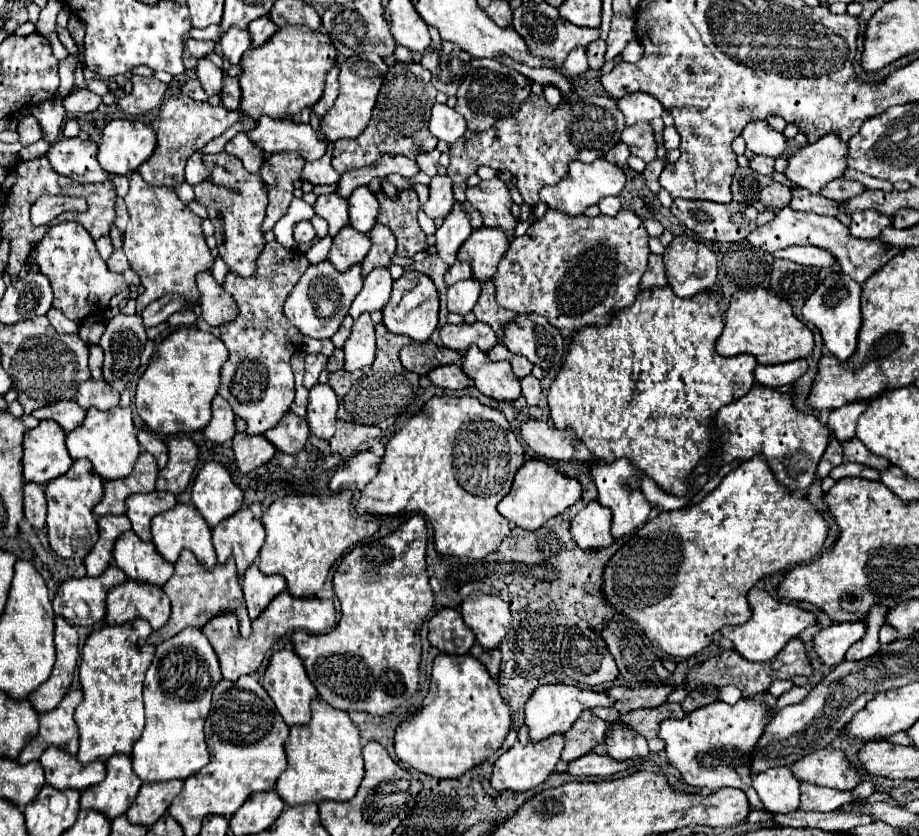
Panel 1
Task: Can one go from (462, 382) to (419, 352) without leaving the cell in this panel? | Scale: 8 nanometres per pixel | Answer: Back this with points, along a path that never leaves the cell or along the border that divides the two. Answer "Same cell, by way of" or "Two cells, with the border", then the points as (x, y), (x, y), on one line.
Two cells, with the border (428, 376), (428, 373), (430, 373), (432, 369), (436, 369), (436, 367), (440, 367), (440, 365), (461, 365)

